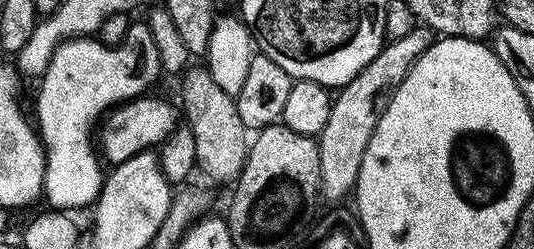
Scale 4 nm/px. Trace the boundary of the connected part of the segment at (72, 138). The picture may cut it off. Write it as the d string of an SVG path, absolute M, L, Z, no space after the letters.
M143 22L132 23L125 38L116 48L105 46L98 38L72 38L64 40L62 44L55 47L49 66L38 81L39 93L35 96L35 116L33 115L43 145L43 154L47 158L43 175L43 196L51 203L48 205L52 209L90 209L99 199L99 192L103 188L105 179L105 168L101 163L100 153L93 143L97 121L108 110L154 89L151 87L154 86L158 76L161 76L161 69L157 46L153 42L153 34Z

